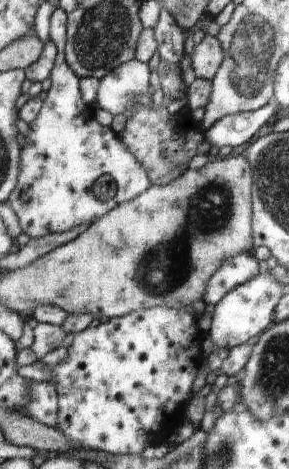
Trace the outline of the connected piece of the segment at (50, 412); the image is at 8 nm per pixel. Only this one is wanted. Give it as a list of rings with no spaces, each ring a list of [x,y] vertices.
[[[32,382],[31,400],[26,412],[41,424],[56,428],[58,423],[58,396],[52,382]]]

